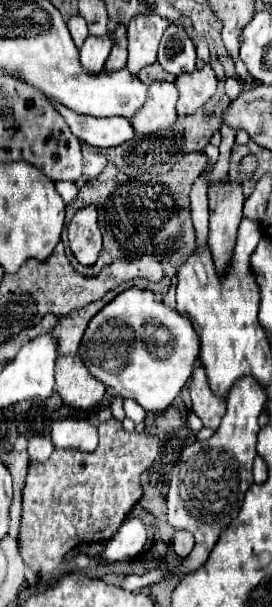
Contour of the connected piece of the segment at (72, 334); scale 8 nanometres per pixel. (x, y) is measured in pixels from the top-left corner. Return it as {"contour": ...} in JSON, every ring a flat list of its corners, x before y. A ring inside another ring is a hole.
{"contour":[[141,279,139,281,129,281,129,283,123,283,117,289,109,291,103,301,93,301,93,303,85,305,83,309,75,309,69,315,61,317,59,323,57,323,57,327,55,327,55,335,59,337,59,355,75,355,79,351,81,337,83,337,83,333,85,333,91,317,95,313,99,313,117,293,121,293,127,287,143,287,143,289,149,289,147,287,147,281,141,281]]}

